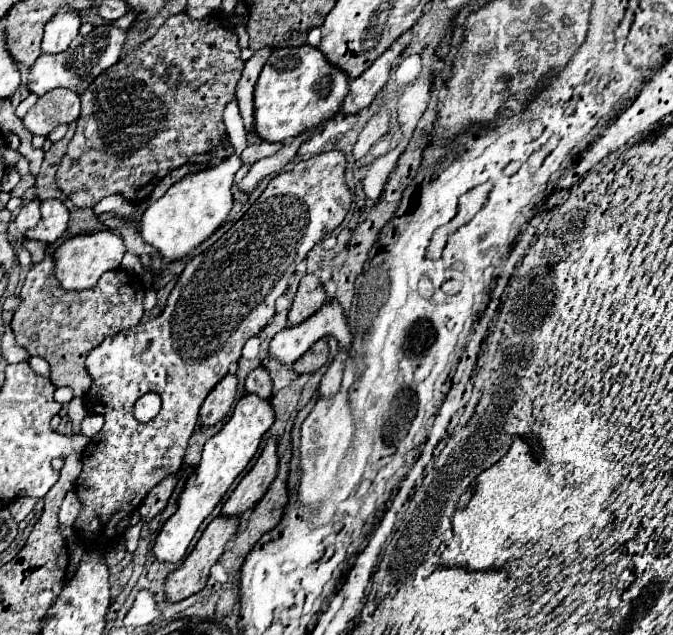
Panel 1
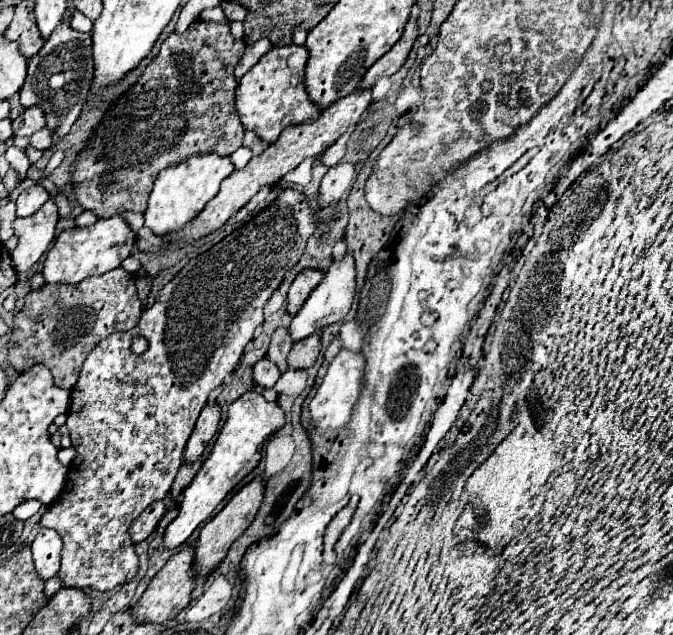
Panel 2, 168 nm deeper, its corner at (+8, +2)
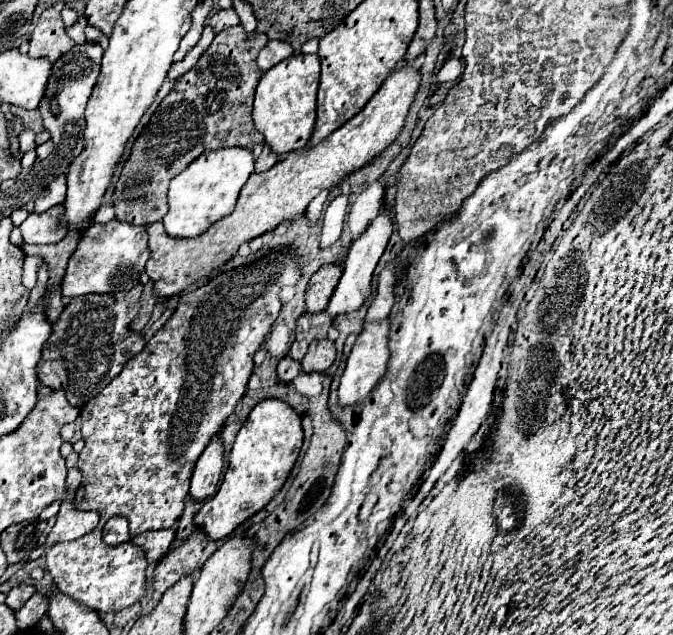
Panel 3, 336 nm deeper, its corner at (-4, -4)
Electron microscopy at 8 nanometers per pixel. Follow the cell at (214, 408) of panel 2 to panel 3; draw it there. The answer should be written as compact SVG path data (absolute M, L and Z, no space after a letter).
M216 437L204 451L204 455L198 459L194 475L192 475L192 485L190 485L190 499L192 501L206 501L216 493L220 475L224 467L224 457L222 457L222 439Z

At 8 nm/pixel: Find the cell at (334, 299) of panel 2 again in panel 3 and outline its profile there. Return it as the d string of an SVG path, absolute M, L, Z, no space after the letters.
M382 207L382 209L378 211L378 217L366 227L366 231L364 231L364 233L352 243L352 247L348 249L348 255L346 255L346 259L344 259L342 279L340 279L340 283L338 283L338 287L336 287L330 303L328 303L328 307L326 307L326 313L328 313L330 317L336 317L336 315L340 315L340 313L350 313L350 311L358 309L358 307L366 301L366 297L368 297L370 291L372 291L372 287L370 287L372 273L374 273L374 269L376 269L376 265L378 265L378 259L382 257L382 253L384 253L384 249L386 249L386 245L388 245L388 241L390 241L392 231L394 231L394 223L392 223L390 211L388 211L386 207Z

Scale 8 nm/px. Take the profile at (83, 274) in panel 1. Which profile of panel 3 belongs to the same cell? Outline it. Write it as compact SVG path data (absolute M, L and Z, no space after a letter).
M112 219L104 225L94 223L88 227L88 231L78 243L78 249L68 261L68 269L62 281L62 295L80 297L88 293L104 295L104 293L130 291L134 285L138 285L148 259L150 249L146 227L130 225L118 219Z

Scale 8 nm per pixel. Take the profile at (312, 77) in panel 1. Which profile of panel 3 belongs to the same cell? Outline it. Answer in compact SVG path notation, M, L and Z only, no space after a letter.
M292 55L264 73L258 83L254 99L254 125L264 135L266 143L276 155L304 149L312 137L316 123L316 93L320 83L318 55Z

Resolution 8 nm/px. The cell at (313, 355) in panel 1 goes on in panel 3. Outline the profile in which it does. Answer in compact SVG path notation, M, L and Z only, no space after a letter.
M320 339L308 347L306 357L302 359L302 371L304 373L312 373L312 371L322 373L334 363L334 357L336 357L334 343L330 339Z

